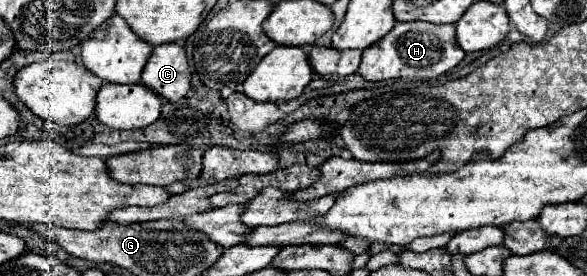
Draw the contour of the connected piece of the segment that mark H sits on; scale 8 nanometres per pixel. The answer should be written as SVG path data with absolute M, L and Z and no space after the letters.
M410 21L410 23L396 23L394 29L386 37L370 45L362 53L362 63L360 63L358 73L366 81L386 81L386 79L396 79L396 77L434 79L450 71L452 67L456 67L462 59L464 59L464 51L456 43L454 25Z

